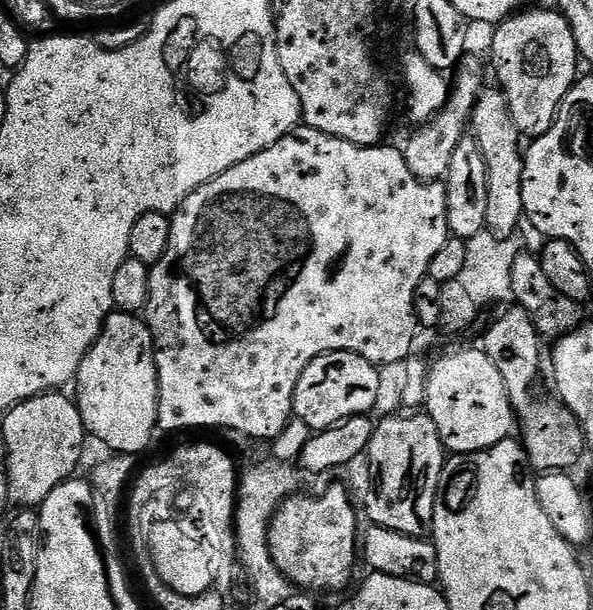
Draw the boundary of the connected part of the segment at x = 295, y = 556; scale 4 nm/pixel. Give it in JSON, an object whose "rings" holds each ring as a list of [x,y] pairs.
{"rings":[[[334,482],[333,484],[331,484],[329,489],[323,492],[323,494],[297,494],[283,501],[283,503],[279,505],[269,524],[269,532],[267,534],[269,550],[271,552],[273,562],[275,563],[275,566],[277,566],[277,568],[279,569],[279,572],[283,574],[284,577],[289,580],[289,582],[291,582],[295,587],[298,587],[299,589],[301,589],[302,587],[308,590],[340,590],[346,587],[352,576],[354,560],[355,558],[358,558],[358,533],[356,534],[358,524],[356,522],[356,513],[358,512],[353,504],[353,499],[350,492],[343,483],[339,484],[339,482]]]}

